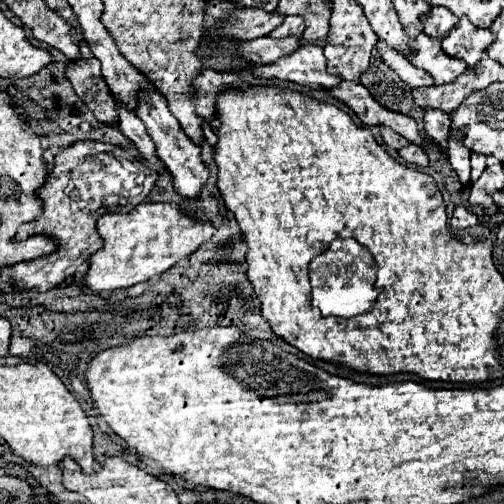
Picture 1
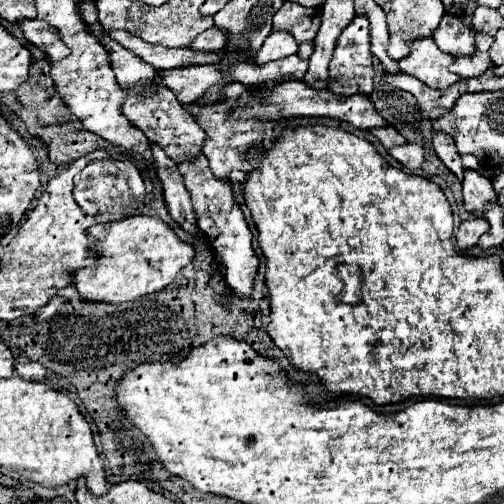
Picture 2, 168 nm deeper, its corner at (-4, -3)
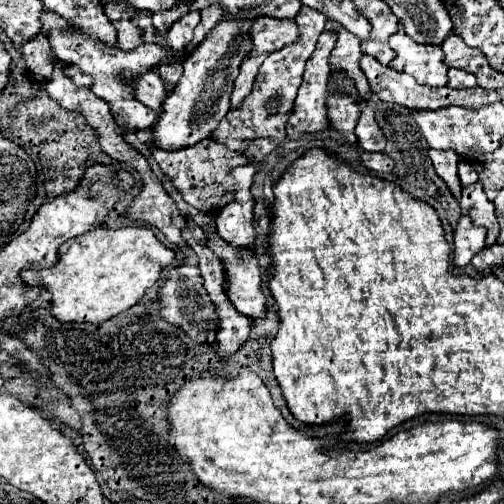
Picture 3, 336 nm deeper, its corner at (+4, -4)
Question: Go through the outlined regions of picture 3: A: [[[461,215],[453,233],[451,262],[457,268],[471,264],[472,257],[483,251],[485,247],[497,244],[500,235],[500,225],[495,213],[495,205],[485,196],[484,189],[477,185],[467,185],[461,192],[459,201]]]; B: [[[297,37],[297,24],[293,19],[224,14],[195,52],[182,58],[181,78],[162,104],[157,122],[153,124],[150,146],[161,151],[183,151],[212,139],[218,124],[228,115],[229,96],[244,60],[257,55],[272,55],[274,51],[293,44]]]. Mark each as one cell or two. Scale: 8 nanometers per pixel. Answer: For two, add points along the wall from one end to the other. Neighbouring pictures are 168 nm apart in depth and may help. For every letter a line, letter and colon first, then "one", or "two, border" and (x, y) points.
A: two, border (461, 214), (466, 213), (473, 223), (481, 226), (486, 231), (484, 238), (485, 246)
B: two, border (255, 17), (247, 29), (248, 37), (251, 40), (248, 51), (249, 57)

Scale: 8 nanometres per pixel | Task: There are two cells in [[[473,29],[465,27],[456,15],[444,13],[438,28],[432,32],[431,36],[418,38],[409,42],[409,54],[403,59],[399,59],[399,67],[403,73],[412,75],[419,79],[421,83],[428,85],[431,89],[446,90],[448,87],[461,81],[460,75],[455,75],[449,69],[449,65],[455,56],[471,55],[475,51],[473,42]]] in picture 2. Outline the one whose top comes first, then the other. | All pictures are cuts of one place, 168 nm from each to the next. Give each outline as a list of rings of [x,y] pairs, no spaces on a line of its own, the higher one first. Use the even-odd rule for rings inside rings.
[[[444,13],[432,37],[441,51],[453,56],[471,55],[475,51],[473,29],[465,27],[456,15]]]
[[[432,36],[409,42],[409,49],[409,54],[399,59],[403,73],[416,77],[435,90],[446,90],[461,81],[460,75],[455,75],[449,69],[455,56],[441,51]]]

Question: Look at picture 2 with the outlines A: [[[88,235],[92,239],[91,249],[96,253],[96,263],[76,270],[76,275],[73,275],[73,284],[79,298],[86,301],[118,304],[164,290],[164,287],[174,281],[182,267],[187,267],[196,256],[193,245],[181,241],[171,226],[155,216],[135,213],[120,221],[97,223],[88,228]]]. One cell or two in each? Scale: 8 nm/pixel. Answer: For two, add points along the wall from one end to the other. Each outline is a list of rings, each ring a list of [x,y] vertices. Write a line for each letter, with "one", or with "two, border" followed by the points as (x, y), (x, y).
A: one

